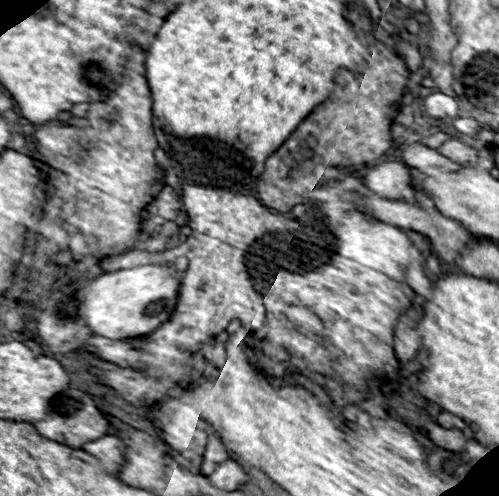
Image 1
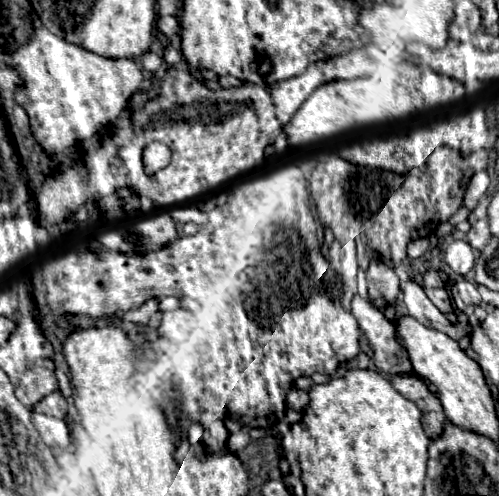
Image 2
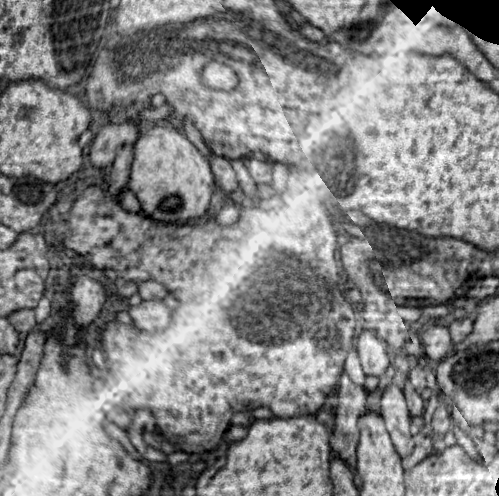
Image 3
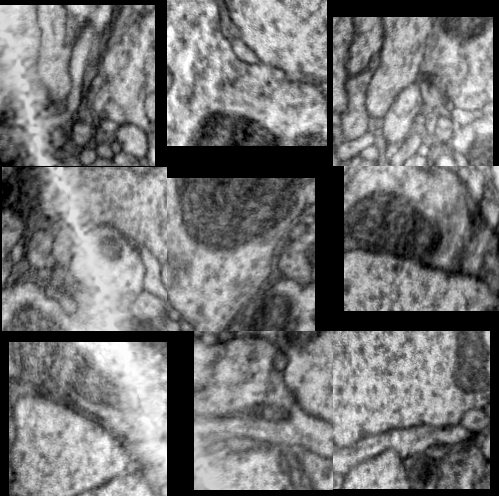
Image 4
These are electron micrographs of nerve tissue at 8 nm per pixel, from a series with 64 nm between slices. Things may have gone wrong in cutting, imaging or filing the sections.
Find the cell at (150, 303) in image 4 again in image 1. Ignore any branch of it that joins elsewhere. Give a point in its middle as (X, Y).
(156, 243)

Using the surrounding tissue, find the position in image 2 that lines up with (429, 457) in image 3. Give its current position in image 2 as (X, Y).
(479, 330)

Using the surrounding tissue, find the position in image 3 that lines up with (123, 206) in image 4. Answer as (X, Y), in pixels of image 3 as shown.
(157, 247)

